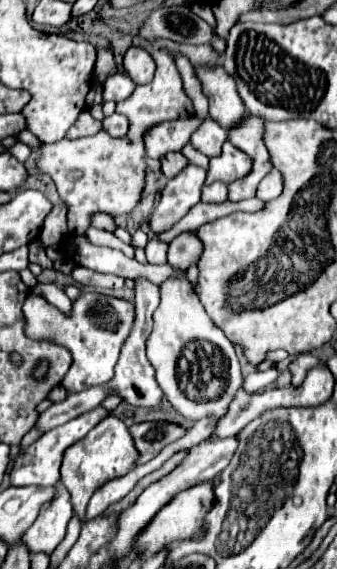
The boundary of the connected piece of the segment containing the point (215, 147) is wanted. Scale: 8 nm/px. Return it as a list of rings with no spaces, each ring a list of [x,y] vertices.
[[[205,119],[197,131],[191,135],[191,145],[207,157],[221,153],[221,145],[227,141],[227,131],[219,127],[213,119]]]

